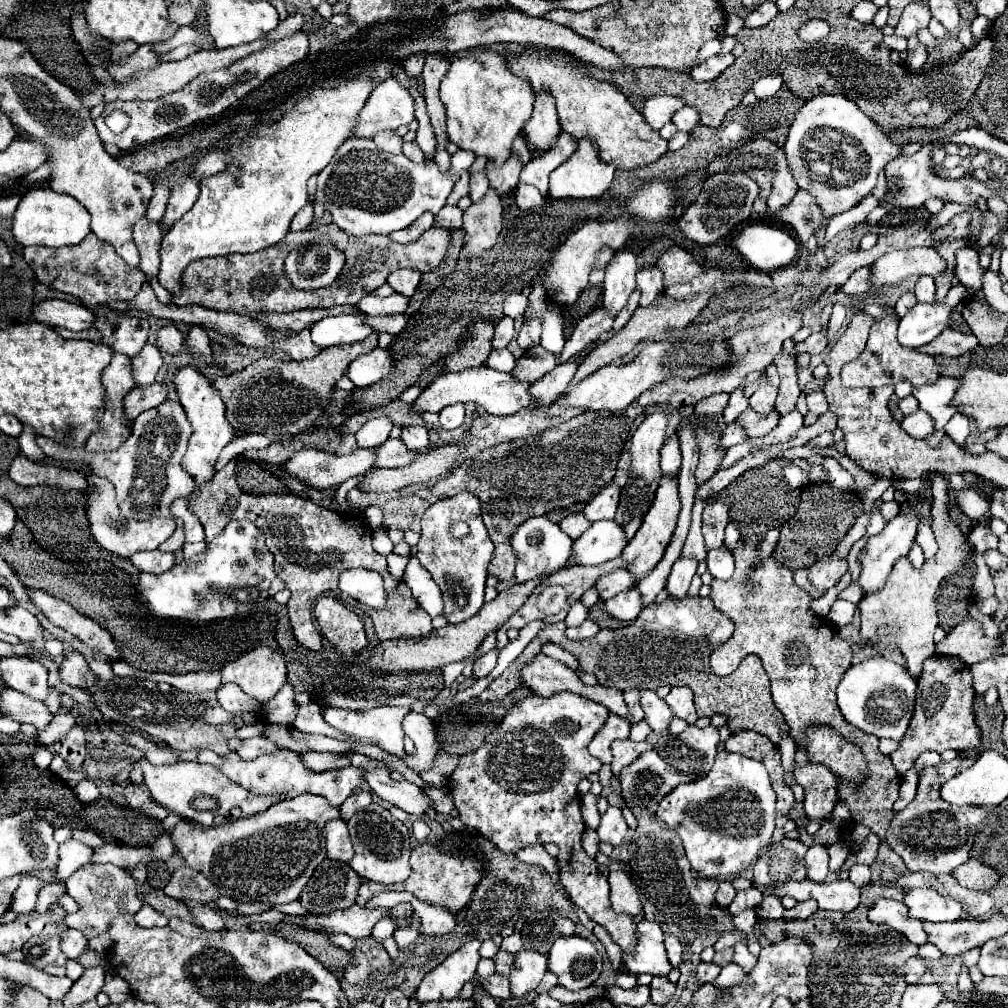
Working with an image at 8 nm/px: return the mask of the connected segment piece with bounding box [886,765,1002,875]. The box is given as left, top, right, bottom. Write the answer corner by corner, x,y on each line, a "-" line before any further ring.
926,765
920,771
918,793
906,809
898,811
890,821
886,841
904,859
910,871
930,871
934,875
952,873
958,865
980,853
1002,825
1000,817
988,812
986,805
950,805
940,797
938,769

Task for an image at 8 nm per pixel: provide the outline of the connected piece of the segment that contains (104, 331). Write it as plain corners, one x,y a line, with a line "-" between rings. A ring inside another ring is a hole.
100,315
96,317
96,323
90,331
66,331
66,329
56,329
58,335
68,337
68,339
92,339
100,341
112,351
122,353
126,357
136,357
140,349
148,341
148,321
142,317
126,317
126,315

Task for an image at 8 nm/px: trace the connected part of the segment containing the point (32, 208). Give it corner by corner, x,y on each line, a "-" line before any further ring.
34,187
22,197
22,201
14,213
12,233
14,233
16,243
20,243
24,247
78,245
90,233
90,213
70,195
56,193
50,187

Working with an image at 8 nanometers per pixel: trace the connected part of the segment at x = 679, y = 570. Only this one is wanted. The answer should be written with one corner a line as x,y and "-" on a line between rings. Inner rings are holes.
680,557
674,567
672,567
672,573
666,581
666,591
670,593
670,597
684,597
688,593
688,587
690,587
690,581
692,577
696,575
696,569
698,569
698,559
696,557

